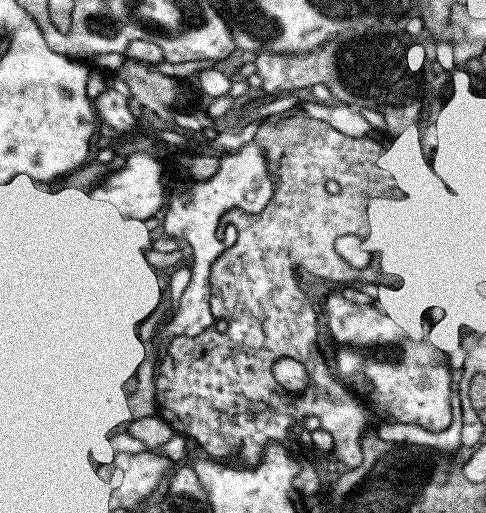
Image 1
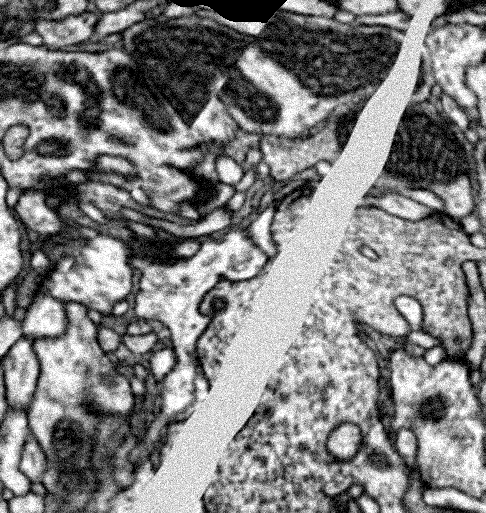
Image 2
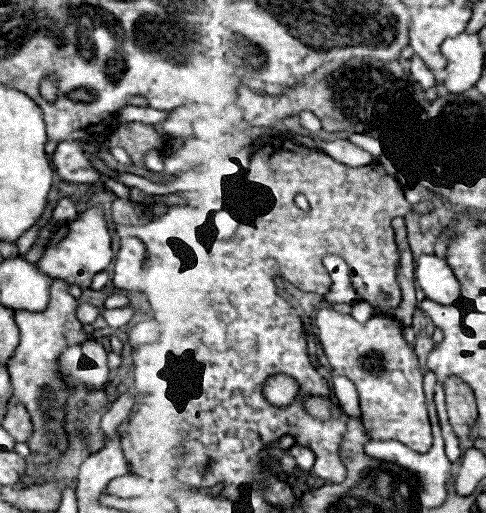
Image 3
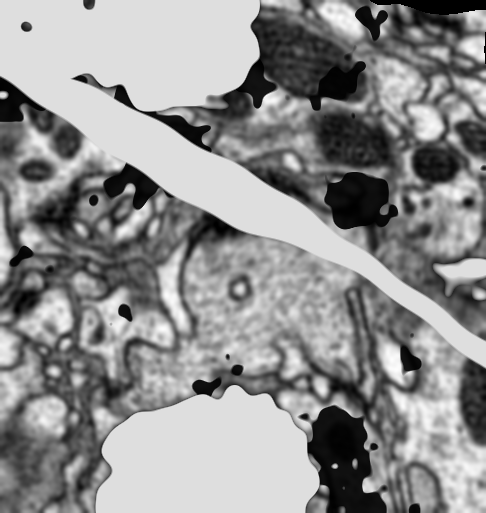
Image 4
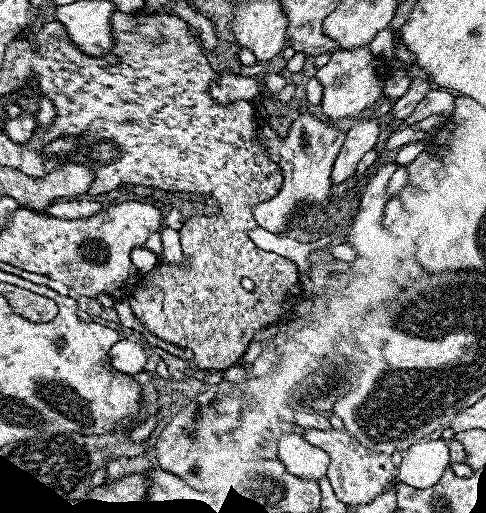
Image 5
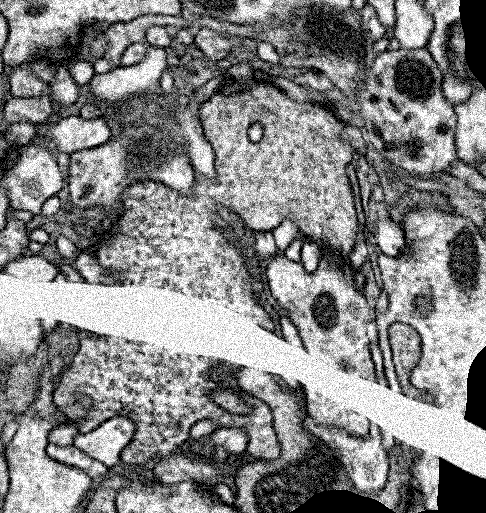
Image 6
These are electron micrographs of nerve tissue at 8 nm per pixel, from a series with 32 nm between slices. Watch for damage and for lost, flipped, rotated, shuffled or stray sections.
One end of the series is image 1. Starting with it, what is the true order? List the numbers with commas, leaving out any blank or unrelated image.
1, 2, 3, 4, 5, 6

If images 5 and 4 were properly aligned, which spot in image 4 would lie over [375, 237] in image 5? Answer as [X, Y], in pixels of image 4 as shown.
[138, 214]

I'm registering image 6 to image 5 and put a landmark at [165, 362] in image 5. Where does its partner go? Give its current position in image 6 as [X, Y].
[370, 195]

